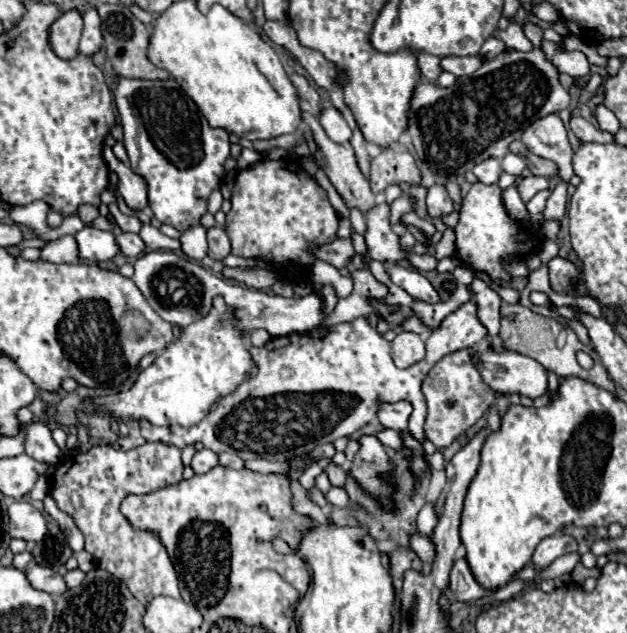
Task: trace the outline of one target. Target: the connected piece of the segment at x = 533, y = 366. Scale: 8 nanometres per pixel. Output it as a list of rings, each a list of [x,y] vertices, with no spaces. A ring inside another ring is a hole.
[[[492,346],[490,348],[484,348],[484,350],[476,350],[472,360],[476,362],[476,368],[478,370],[486,370],[486,384],[498,392],[498,394],[522,394],[522,396],[530,396],[530,398],[538,398],[546,392],[546,370],[542,364],[538,364],[536,360],[532,360],[530,356],[524,356],[520,352],[514,352],[514,350],[508,350],[508,348],[502,348],[502,350],[494,350]]]

